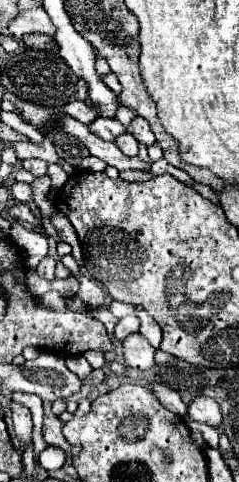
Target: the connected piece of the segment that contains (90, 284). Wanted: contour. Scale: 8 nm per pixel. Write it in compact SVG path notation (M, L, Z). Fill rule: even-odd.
M78 273L76 275L78 281L80 281L80 289L76 293L77 297L80 297L90 309L98 309L106 303L106 291L94 281L94 279L88 279L86 275Z

